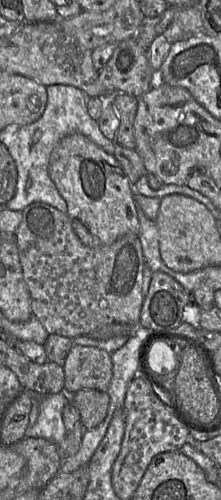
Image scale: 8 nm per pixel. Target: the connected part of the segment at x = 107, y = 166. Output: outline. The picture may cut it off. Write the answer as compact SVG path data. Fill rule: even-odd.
M74 133L62 138L51 152L48 173L67 204L67 215L80 241L90 248L102 248L124 235L139 237L139 219L134 203L133 185L113 155L106 153L88 137Z

